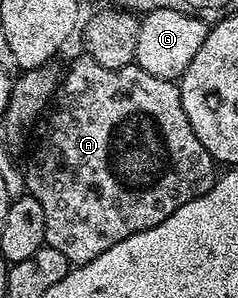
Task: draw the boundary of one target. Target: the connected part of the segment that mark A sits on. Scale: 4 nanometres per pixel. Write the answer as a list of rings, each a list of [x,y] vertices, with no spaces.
[[[80,56],[69,66],[65,75],[60,75],[55,86],[55,93],[51,99],[51,109],[44,119],[45,131],[41,134],[41,143],[33,150],[29,163],[24,163],[25,189],[28,197],[39,200],[43,207],[43,224],[45,225],[45,245],[55,248],[55,252],[63,252],[70,264],[82,266],[95,256],[103,256],[107,248],[115,248],[119,240],[127,240],[139,232],[147,232],[147,228],[155,228],[171,216],[171,212],[179,212],[183,204],[203,196],[213,187],[215,181],[215,163],[213,157],[199,144],[199,136],[191,128],[191,120],[187,120],[187,112],[183,112],[183,100],[181,88],[177,82],[168,82],[159,76],[151,76],[151,72],[143,72],[139,65],[124,66],[118,70],[103,68],[95,59],[88,56]]]

